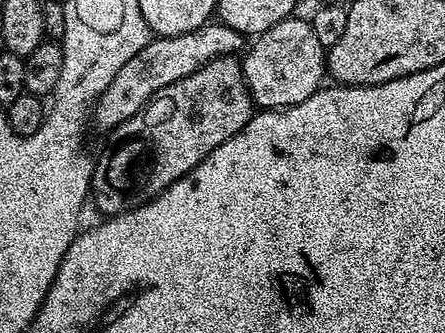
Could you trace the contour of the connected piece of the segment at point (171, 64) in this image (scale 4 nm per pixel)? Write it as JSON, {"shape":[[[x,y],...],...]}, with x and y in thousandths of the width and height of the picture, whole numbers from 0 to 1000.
{"shape":[[[494,60],[472,63],[443,90],[402,108],[346,111],[303,168],[294,168],[267,216],[258,216],[258,240],[213,309],[213,366],[218,354],[220,372],[238,384],[281,366],[312,339],[344,297],[344,282],[357,276],[357,264],[375,264],[375,252],[393,252],[393,240],[429,228],[429,216],[456,204],[474,180],[539,165],[553,138],[553,105],[501,75]]]}

